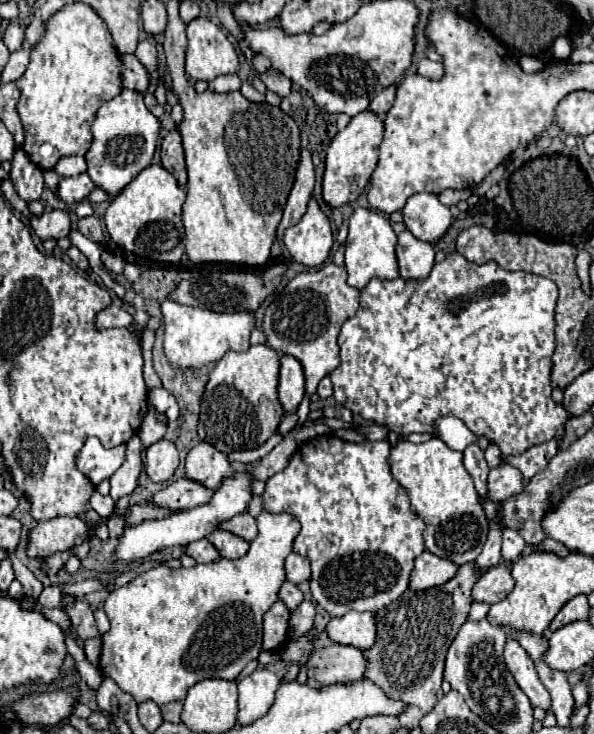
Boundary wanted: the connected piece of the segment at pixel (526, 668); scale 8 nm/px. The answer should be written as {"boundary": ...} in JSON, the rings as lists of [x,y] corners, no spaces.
{"boundary":[[[508,638],[506,646],[504,646],[504,662],[506,662],[508,670],[512,672],[516,684],[530,698],[532,706],[540,706],[540,708],[544,708],[548,712],[550,710],[550,694],[544,688],[544,684],[540,682],[532,658],[518,644],[518,640]]]}

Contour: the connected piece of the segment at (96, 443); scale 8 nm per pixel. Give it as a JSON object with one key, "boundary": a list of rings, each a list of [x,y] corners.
{"boundary":[[[88,438],[76,456],[76,466],[92,482],[92,486],[98,486],[102,480],[110,478],[122,466],[124,452],[124,444],[106,450],[100,444],[100,440]]]}

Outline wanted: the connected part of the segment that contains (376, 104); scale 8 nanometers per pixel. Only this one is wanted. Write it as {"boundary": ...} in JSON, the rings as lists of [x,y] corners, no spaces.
{"boundary":[[[392,84],[392,86],[384,88],[384,90],[382,90],[374,100],[372,100],[370,110],[372,110],[372,112],[376,112],[380,118],[384,118],[384,116],[386,116],[386,112],[392,108],[394,98],[396,98],[396,84]]]}

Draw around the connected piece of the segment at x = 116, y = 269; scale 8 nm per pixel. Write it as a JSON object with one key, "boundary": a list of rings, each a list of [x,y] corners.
{"boundary":[[[102,252],[102,264],[104,264],[104,268],[106,270],[110,270],[110,272],[114,272],[114,274],[122,274],[122,270],[124,270],[125,261],[118,257],[114,256],[114,254],[110,254],[110,252]]]}

